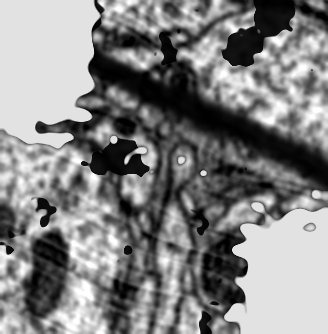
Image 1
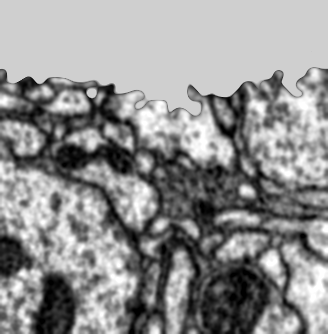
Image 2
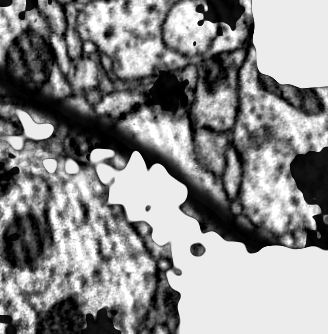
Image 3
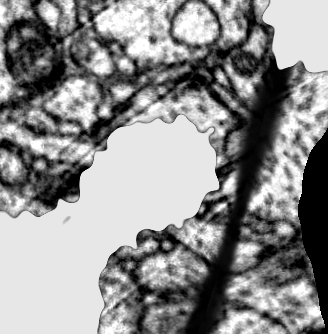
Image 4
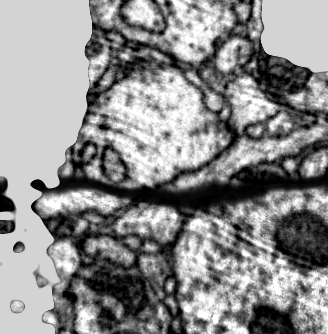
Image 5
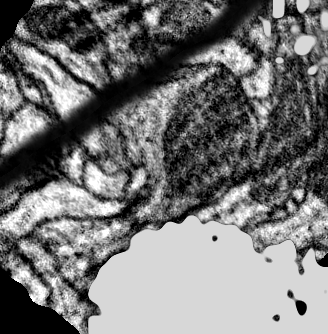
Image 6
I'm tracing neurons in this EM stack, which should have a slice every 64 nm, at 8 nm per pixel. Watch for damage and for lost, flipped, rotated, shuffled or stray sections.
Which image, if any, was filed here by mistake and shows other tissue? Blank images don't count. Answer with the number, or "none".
6

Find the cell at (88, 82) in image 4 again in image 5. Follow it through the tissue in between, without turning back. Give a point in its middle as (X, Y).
(249, 106)

